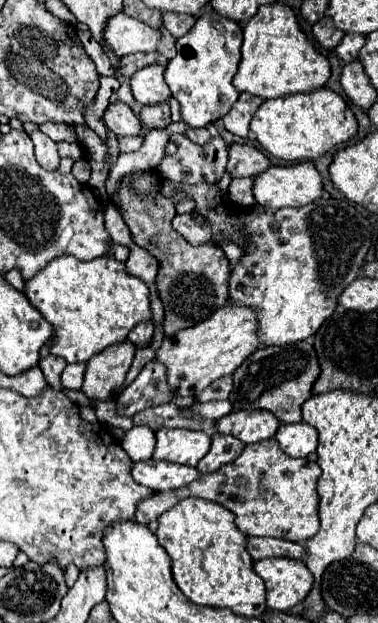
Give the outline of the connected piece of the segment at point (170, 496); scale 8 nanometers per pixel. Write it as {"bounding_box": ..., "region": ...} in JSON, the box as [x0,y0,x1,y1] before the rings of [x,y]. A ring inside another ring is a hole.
{"bounding_box":[136,438,320,544],"region":[[[274,438],[264,442],[248,444],[236,462],[222,466],[212,474],[202,474],[196,482],[170,490],[154,492],[152,498],[140,500],[136,508],[136,522],[148,524],[158,520],[162,512],[178,504],[188,496],[204,498],[226,506],[236,516],[236,526],[246,536],[274,536],[290,542],[304,544],[318,530],[318,492],[316,482],[320,478],[320,468],[316,462],[306,458],[286,456]]]}

